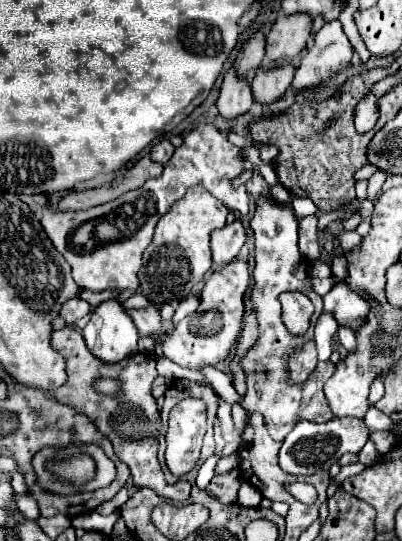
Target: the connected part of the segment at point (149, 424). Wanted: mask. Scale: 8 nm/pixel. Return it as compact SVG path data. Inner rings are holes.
M65 327L61 331L53 331L51 335L51 343L57 351L61 351L61 355L65 355L67 361L67 375L69 381L59 387L53 397L69 407L73 407L77 413L87 415L97 429L113 443L115 447L115 455L129 465L131 469L131 479L137 487L147 487L153 489L157 495L169 499L169 501L177 501L183 503L189 499L191 493L191 485L187 481L177 481L175 485L167 485L159 459L157 459L157 431L159 431L159 409L157 409L157 401L151 395L151 383L157 377L155 371L155 357L153 355L143 355L143 353L135 353L119 363L103 363L101 359L97 359L85 345L85 339L81 335L81 331L77 331L75 327ZM101 375L113 375L113 379L121 379L125 383L125 391L121 397L117 399L109 399L109 397L101 397L93 391L91 383L93 379L101 377Z

